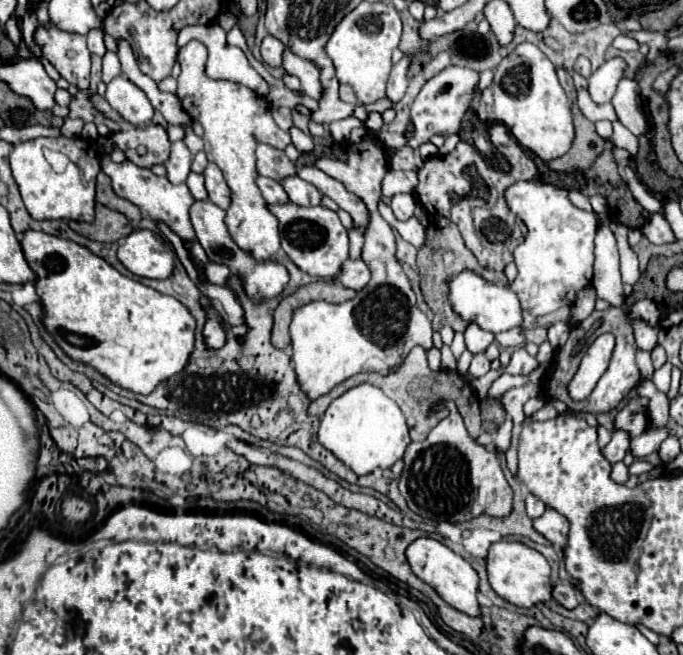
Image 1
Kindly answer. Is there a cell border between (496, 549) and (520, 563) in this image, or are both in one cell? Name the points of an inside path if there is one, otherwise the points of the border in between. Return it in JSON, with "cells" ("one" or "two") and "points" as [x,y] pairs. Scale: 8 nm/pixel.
{"cells":"one","points":[[506,562]]}

